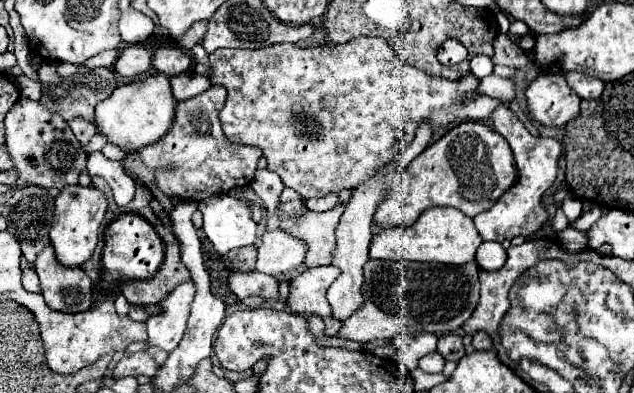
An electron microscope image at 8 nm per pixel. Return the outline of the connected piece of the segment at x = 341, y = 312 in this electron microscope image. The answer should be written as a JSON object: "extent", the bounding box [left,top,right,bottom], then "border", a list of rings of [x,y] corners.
{"extent":[327,162,405,322],"border":[[[387,162],[387,164],[383,164],[383,168],[377,168],[377,172],[373,176],[369,176],[361,186],[355,186],[351,200],[347,202],[345,212],[341,214],[341,220],[335,228],[337,248],[333,252],[333,264],[341,270],[341,276],[327,290],[327,300],[333,308],[333,318],[339,322],[347,320],[363,304],[363,296],[361,296],[363,264],[369,260],[369,244],[373,238],[373,234],[371,234],[373,214],[375,214],[375,208],[379,206],[379,200],[383,200],[383,196],[387,196],[387,188],[391,188],[391,180],[395,176],[399,176],[403,170],[405,168],[397,166],[395,162]]]}

